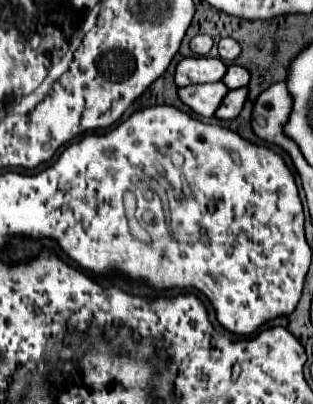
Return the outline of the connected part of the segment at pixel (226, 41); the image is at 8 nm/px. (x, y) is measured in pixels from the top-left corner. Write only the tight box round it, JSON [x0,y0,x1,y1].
[217,38,241,60]

